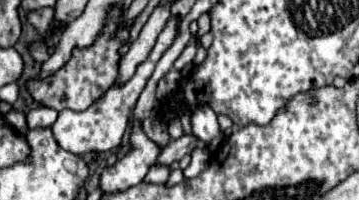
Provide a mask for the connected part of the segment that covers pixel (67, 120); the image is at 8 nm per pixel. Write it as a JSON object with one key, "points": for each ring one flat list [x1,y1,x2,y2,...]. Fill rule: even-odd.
{"points":[[169,19,167,25,165,25,165,29,161,31,161,35,159,35,159,39,157,39,151,55,149,55,149,59,137,67,137,73,135,73,123,87,115,87,115,85,113,85,99,101,95,101,95,103,93,103,89,109,85,109,85,111,67,111,67,109,61,111,59,117,57,117,57,121,55,121,55,125,51,127,53,137,57,139,57,143,59,143,63,149,67,149,67,151,71,151,71,153,75,153,75,155,101,153,101,151,117,149,117,147,121,145,121,139,123,139,127,127,129,127,129,113,131,113,131,109,135,107,139,93,143,91,147,79,151,77,155,63,157,63,157,61,161,59,161,55,171,47,175,35,177,35,177,23,175,23,175,19]]}

